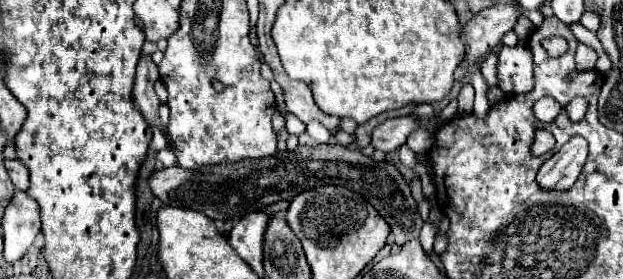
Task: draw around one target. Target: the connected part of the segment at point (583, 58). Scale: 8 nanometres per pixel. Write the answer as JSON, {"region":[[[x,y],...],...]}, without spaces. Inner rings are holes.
{"region":[[[579,41],[579,45],[577,45],[577,59],[575,59],[575,63],[577,63],[577,71],[593,69],[593,67],[595,67],[595,61],[597,61],[595,51],[593,51],[591,47],[587,47],[585,43]]]}

